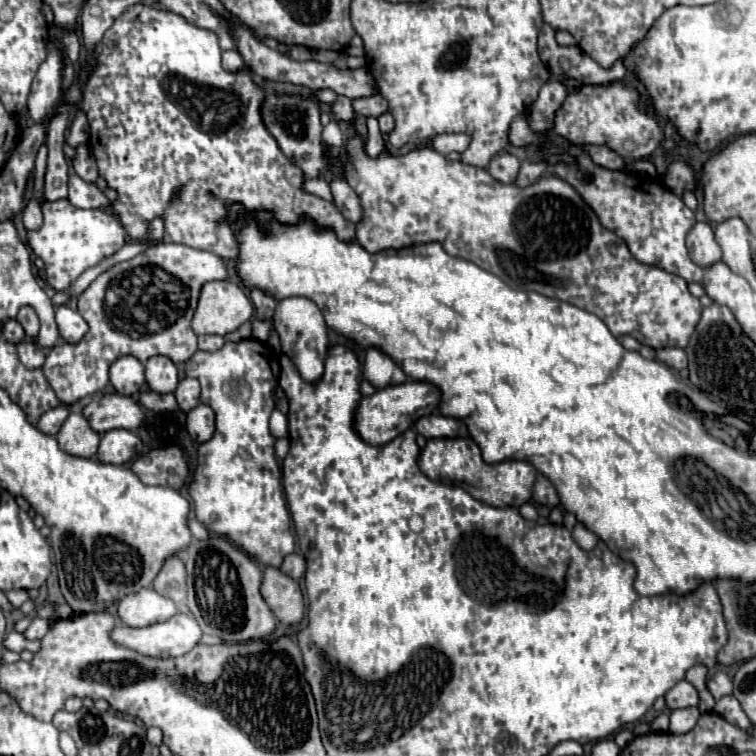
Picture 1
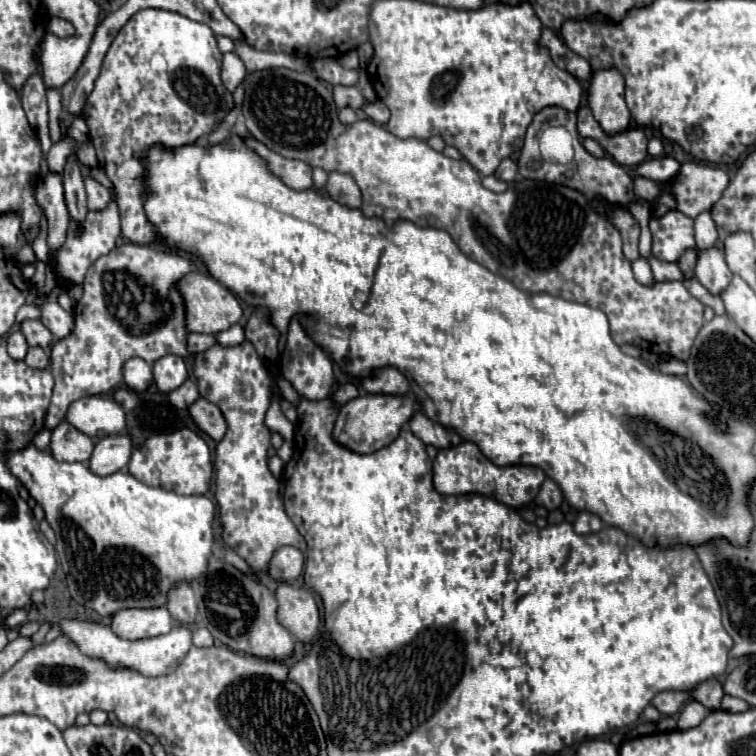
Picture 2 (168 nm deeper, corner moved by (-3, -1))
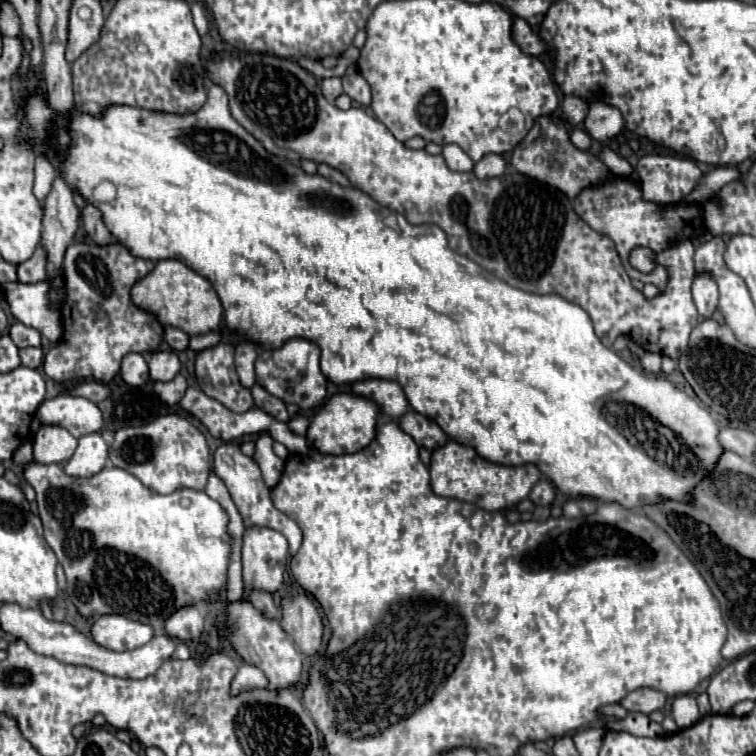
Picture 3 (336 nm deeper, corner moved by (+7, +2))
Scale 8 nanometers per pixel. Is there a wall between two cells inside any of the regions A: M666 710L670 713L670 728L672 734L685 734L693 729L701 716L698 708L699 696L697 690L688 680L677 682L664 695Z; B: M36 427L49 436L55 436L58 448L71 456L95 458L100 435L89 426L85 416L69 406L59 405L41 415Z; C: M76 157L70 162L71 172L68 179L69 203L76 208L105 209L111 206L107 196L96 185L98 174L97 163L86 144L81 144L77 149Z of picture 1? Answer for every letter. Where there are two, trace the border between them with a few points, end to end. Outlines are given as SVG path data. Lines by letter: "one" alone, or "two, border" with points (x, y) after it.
A: two, border (697, 707), (694, 705), (680, 707), (669, 712)
B: two, border (74, 409), (66, 416), (55, 435)
C: two, border (72, 171), (88, 183), (95, 185)

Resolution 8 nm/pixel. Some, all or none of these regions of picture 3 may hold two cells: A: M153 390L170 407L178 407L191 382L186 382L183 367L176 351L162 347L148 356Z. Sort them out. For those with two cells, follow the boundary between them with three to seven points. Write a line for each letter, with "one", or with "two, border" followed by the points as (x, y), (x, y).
A: two, border (182, 372), (177, 373), (167, 381), (154, 380), (152, 382)

